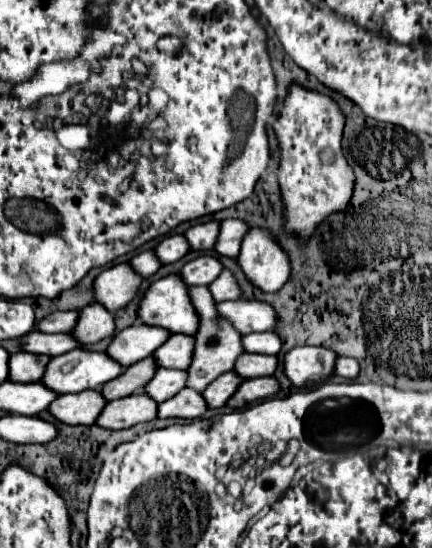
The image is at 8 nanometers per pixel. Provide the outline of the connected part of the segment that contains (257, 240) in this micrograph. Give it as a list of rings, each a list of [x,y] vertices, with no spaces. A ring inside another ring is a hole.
[[[252,228],[242,242],[238,262],[248,280],[264,292],[276,292],[290,276],[290,256],[266,228]]]

